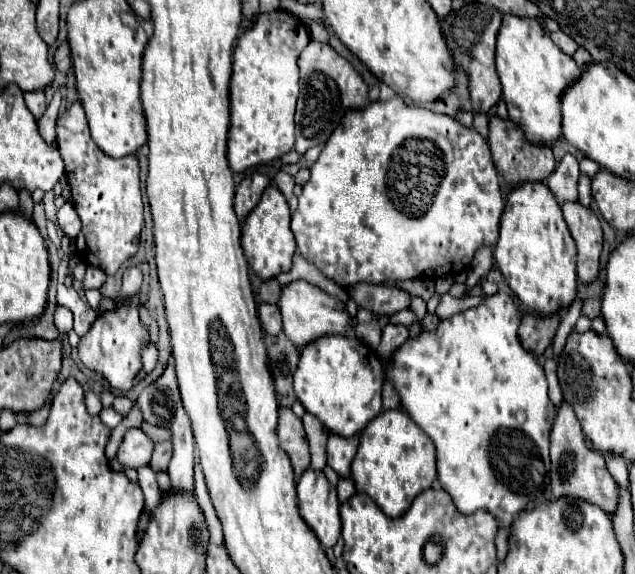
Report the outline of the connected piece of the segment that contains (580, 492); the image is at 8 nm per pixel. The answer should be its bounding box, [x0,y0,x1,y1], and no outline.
[551,402,619,516]

